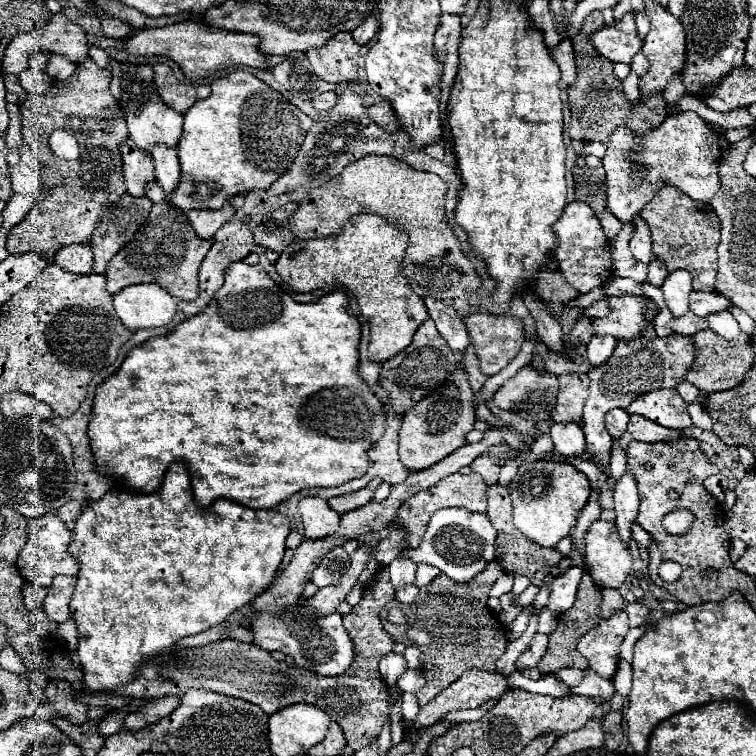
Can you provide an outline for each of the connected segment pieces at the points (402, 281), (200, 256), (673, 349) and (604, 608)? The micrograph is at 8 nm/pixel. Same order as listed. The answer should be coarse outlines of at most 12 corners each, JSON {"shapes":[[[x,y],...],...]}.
{"shapes":[[[382,216],[296,238],[274,266],[294,292],[350,290],[386,362],[428,318]],[[152,204],[110,260],[110,294],[156,282],[196,300],[212,240],[186,212]],[[692,338],[618,342],[590,368],[586,450],[610,460],[610,408],[676,388],[694,360]],[[602,590],[600,616],[610,618],[624,608],[618,590]]]}

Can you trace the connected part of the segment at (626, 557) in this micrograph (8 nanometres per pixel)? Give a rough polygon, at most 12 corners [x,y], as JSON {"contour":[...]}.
{"contour":[[614,522],[586,534],[586,562],[600,588],[620,588],[632,568]]}

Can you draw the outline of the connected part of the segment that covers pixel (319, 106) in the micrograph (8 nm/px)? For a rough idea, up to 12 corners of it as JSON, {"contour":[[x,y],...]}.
{"contour":[[329,91],[314,98],[318,112],[336,105],[338,95]]}

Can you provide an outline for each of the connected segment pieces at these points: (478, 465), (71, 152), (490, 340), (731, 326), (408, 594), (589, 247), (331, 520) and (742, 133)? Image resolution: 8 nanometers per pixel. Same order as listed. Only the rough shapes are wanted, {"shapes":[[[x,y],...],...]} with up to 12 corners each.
{"shapes":[[[508,444],[488,448],[470,464],[484,482],[496,484],[498,472],[516,456]],[[54,130],[50,148],[60,160],[76,160],[80,144],[66,130]],[[470,314],[464,324],[486,376],[524,342],[522,320]],[[730,312],[706,316],[708,328],[734,340],[740,326]],[[418,586],[396,590],[400,604],[412,604],[418,596]],[[584,202],[552,226],[560,272],[580,294],[612,278],[610,242]],[[302,498],[300,514],[310,540],[332,536],[340,524],[322,498]],[[748,128],[725,130],[724,135],[730,144],[752,135]]]}

